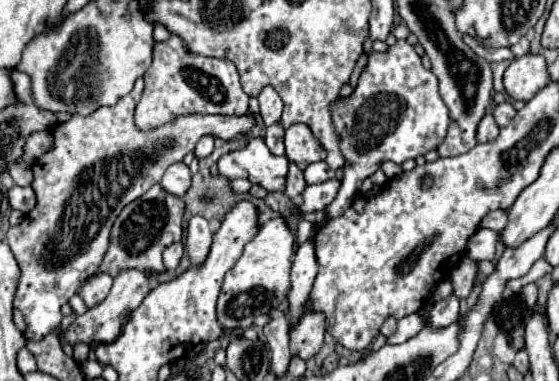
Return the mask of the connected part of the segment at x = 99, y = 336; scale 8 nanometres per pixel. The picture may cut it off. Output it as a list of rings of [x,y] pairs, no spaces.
[[[124,269],[120,271],[116,277],[114,277],[114,285],[112,285],[112,291],[108,293],[108,297],[88,309],[84,315],[78,315],[76,321],[70,325],[68,331],[64,331],[64,337],[70,345],[78,343],[78,341],[86,341],[86,343],[112,343],[118,335],[120,335],[120,329],[122,325],[126,323],[126,317],[144,301],[144,297],[152,291],[152,285],[150,285],[150,277],[144,273],[144,271],[138,271],[138,269]]]

